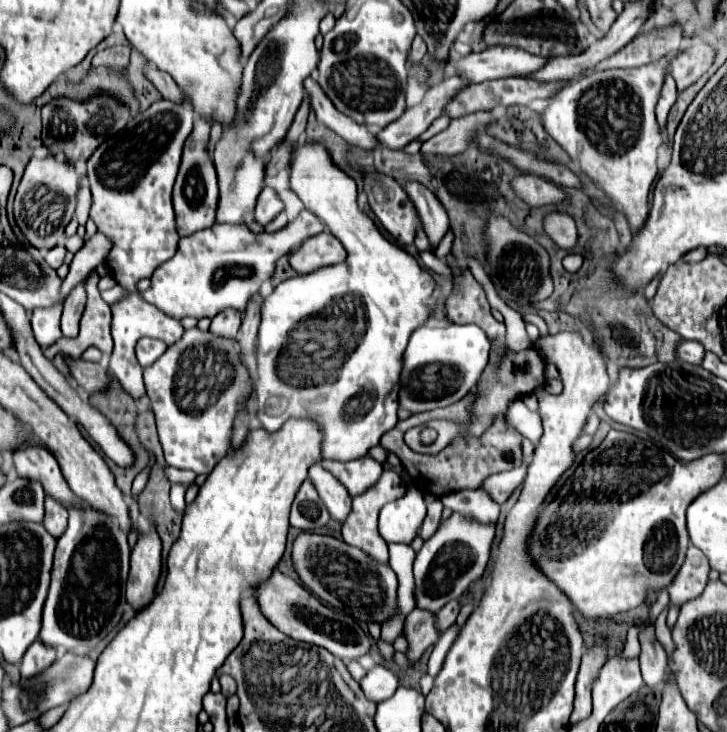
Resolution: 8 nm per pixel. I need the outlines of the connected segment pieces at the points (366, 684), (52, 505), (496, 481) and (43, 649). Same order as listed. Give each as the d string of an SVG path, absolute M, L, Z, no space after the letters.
M380 662L380 664L374 664L366 672L366 676L360 680L360 688L362 688L364 696L368 696L368 700L378 704L378 702L394 696L396 688L398 688L398 676L394 674L394 670L390 666Z
M46 500L44 502L44 526L52 536L60 536L66 530L66 520L68 520L68 512L66 508L60 508L60 504L56 504L56 500Z
M514 468L508 472L500 472L500 474L492 474L488 476L488 480L484 480L482 490L496 502L496 504L504 504L506 498L514 492L514 488L518 488L524 482L526 476L526 468Z
M36 640L24 654L22 664L20 664L20 674L24 680L44 672L44 668L52 666L56 660L56 648L50 648L46 644L42 644L40 640Z

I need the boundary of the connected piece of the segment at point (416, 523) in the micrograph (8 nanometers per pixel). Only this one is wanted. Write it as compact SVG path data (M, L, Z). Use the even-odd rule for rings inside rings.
M408 486L406 494L386 504L378 518L378 532L390 544L410 544L426 516L424 494L416 486Z

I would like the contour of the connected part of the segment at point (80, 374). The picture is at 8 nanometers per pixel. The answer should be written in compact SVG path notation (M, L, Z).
M66 356L68 364L70 364L70 372L72 372L72 380L86 388L88 394L92 392L98 392L98 390L104 390L106 384L108 384L108 372L96 364L96 362L84 362L84 360L78 360L76 364Z

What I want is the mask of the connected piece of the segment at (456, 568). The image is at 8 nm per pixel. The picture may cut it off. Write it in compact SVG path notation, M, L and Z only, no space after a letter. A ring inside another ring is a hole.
M452 514L440 524L432 538L428 538L414 560L414 600L416 608L438 612L450 600L456 600L476 578L484 574L494 540L494 524L468 522Z

